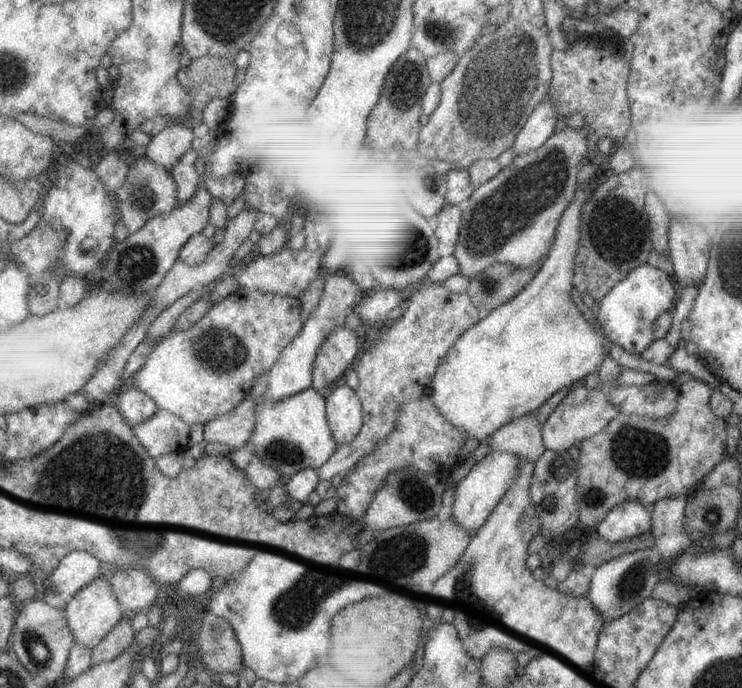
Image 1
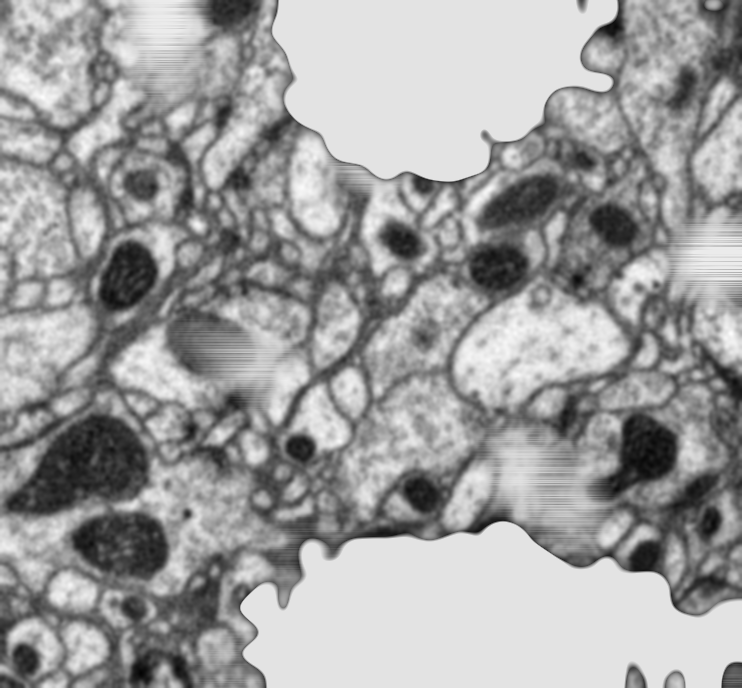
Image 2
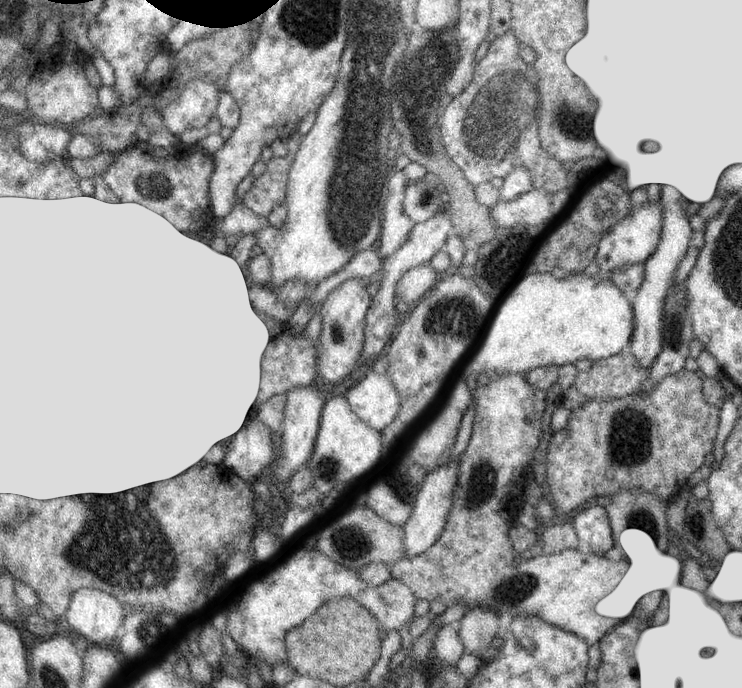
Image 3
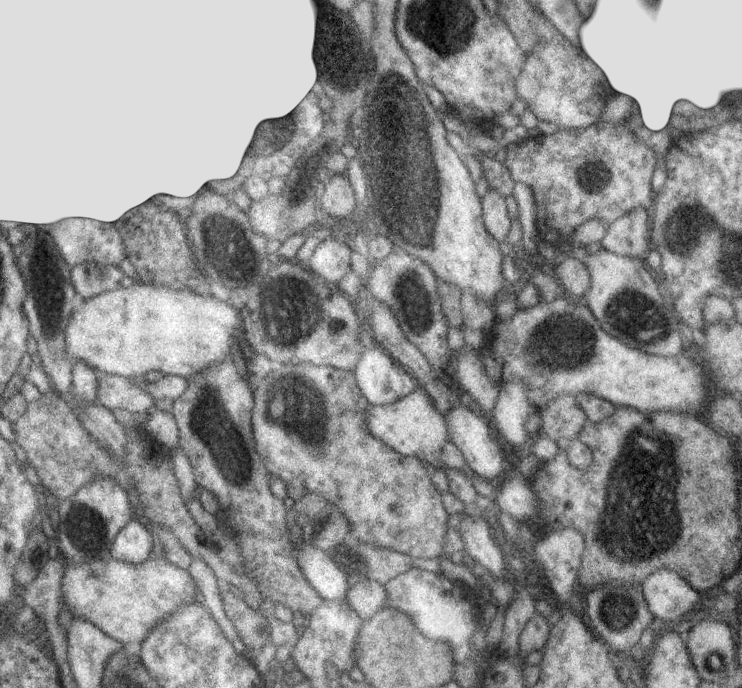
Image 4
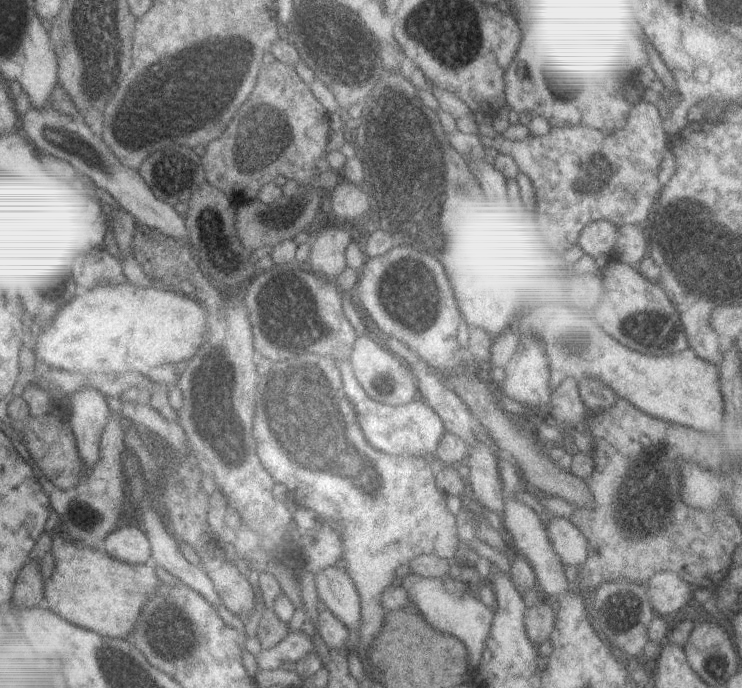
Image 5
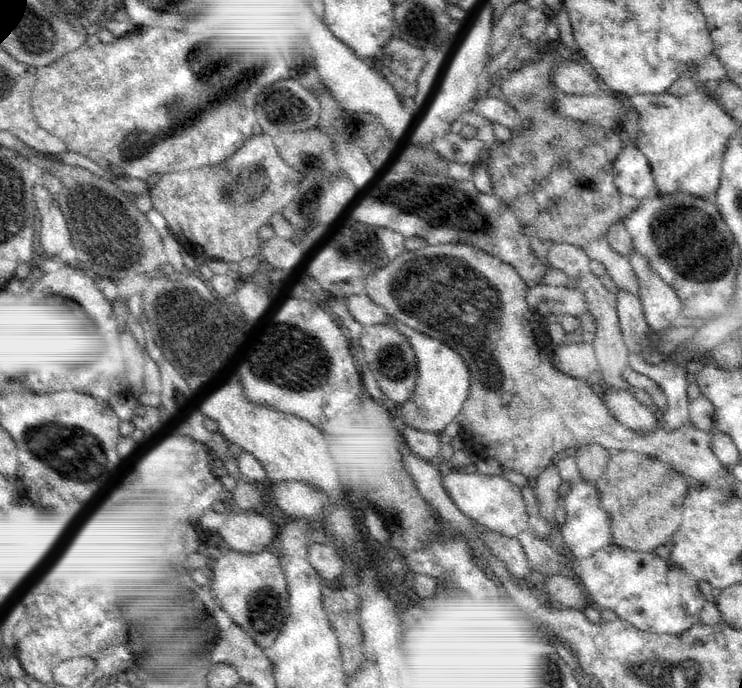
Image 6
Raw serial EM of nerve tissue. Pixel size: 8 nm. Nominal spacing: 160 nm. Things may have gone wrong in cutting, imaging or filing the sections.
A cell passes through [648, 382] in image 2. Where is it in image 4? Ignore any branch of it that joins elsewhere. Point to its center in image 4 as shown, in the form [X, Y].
[115, 393]

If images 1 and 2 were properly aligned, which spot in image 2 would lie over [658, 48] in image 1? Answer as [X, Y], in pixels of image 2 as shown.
[659, 46]

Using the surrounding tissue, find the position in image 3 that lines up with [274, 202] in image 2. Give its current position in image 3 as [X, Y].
[286, 214]

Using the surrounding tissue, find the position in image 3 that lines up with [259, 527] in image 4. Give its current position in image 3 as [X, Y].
[464, 510]

